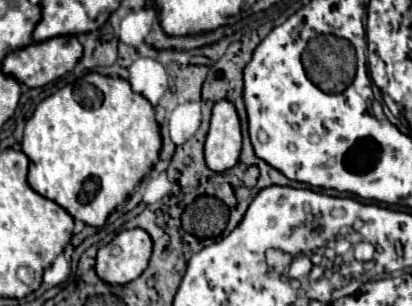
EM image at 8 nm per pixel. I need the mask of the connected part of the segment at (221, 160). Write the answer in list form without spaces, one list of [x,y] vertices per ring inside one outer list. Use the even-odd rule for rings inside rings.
[[[220,101],[212,109],[212,121],[210,121],[210,131],[206,135],[206,145],[204,145],[204,155],[206,155],[206,165],[212,171],[226,171],[232,169],[238,163],[240,155],[240,119],[236,113],[234,103],[230,101]]]

